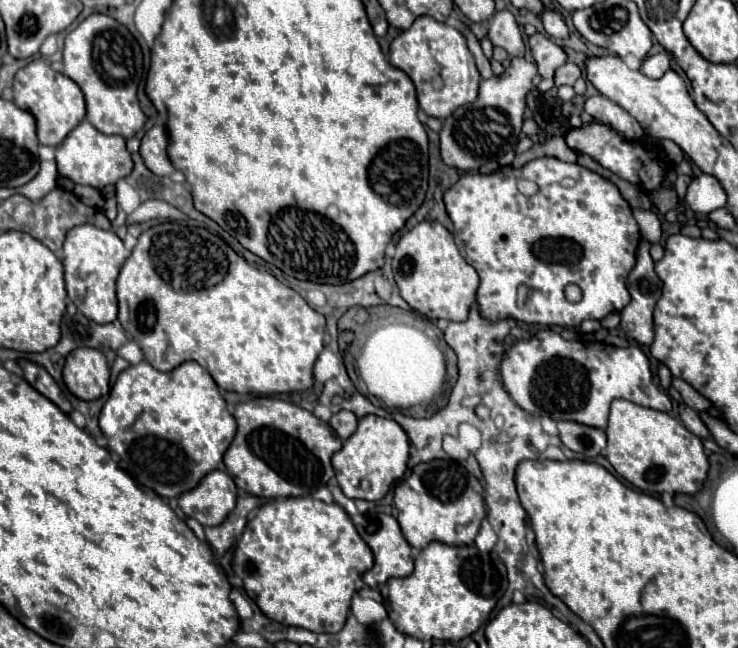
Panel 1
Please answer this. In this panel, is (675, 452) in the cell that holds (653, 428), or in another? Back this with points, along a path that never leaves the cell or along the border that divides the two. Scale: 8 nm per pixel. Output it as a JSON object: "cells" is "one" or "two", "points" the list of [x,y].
{"cells":"one","points":[[668,440]]}

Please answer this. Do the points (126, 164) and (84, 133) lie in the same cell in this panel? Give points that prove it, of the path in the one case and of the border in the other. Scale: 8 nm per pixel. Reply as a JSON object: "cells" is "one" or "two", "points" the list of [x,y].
{"cells":"one","points":[[113,155],[102,157]]}

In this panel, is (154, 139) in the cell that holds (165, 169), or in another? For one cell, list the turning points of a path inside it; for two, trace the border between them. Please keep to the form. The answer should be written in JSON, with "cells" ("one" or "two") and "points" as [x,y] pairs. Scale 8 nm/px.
{"cells":"one","points":[[148,157]]}

